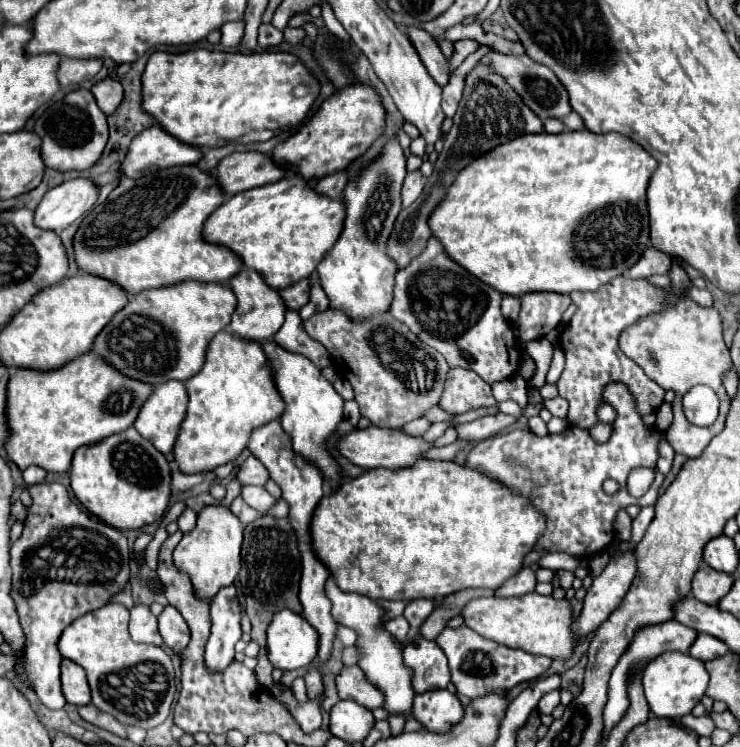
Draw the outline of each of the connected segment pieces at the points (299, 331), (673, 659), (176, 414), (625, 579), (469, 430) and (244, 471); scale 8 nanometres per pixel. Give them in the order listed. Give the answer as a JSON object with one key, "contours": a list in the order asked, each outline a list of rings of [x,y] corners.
{"contours":[[[[288,310],[286,312],[286,320],[282,324],[282,328],[276,332],[274,340],[290,350],[290,352],[296,352],[296,354],[304,354],[308,358],[312,358],[312,362],[318,366],[318,368],[324,368],[330,364],[330,354],[328,350],[324,350],[324,346],[320,346],[320,342],[312,340],[304,328],[302,328],[302,318],[298,312],[292,312]]],[[[666,652],[660,658],[654,658],[642,670],[642,688],[650,710],[654,716],[660,718],[682,718],[692,712],[692,708],[700,702],[708,686],[708,672],[702,660],[692,658],[690,654],[682,652]]],[[[170,380],[152,388],[134,422],[134,428],[148,438],[156,450],[170,454],[178,436],[180,422],[186,416],[188,394],[182,382]]],[[[634,552],[612,558],[604,572],[594,578],[584,596],[582,612],[572,622],[572,634],[578,640],[592,634],[626,596],[636,574],[636,562],[632,558]]],[[[498,412],[496,416],[484,416],[470,424],[460,424],[460,426],[456,426],[456,432],[458,432],[458,440],[474,444],[474,442],[480,442],[480,440],[496,434],[496,432],[510,428],[514,422],[516,422],[516,418]]],[[[250,456],[250,458],[240,466],[240,470],[238,470],[236,478],[238,478],[238,482],[242,482],[242,484],[264,486],[264,484],[268,482],[270,474],[268,474],[266,466],[262,466],[262,464],[260,464],[260,460],[258,460],[258,458]]]]}

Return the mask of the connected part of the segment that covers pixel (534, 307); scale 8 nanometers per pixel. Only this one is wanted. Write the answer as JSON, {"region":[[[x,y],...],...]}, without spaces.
{"region":[[[540,292],[540,294],[524,294],[520,298],[520,316],[514,326],[516,338],[524,344],[552,332],[566,308],[570,306],[570,296],[556,292]]]}

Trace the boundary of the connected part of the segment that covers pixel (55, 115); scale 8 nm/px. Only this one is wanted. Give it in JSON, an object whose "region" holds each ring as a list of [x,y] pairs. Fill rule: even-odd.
{"region":[[[86,88],[68,92],[62,100],[54,102],[36,120],[34,132],[42,138],[42,158],[46,168],[54,170],[88,170],[96,164],[108,142],[106,114],[98,108],[94,96]]]}

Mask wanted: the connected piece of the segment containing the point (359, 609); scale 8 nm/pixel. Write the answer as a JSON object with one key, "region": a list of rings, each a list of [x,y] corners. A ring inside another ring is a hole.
{"region":[[[330,576],[326,582],[326,596],[332,602],[332,616],[338,624],[348,626],[352,630],[358,632],[358,650],[360,650],[360,662],[358,666],[364,670],[364,674],[368,676],[370,682],[374,682],[374,686],[380,686],[380,690],[384,692],[384,710],[388,710],[390,714],[402,714],[402,716],[410,716],[412,712],[412,700],[414,700],[414,690],[412,690],[412,672],[404,666],[402,662],[402,648],[400,642],[396,642],[386,630],[382,630],[382,616],[384,610],[374,604],[370,598],[364,598],[360,594],[346,594],[342,592],[334,578]]]}

